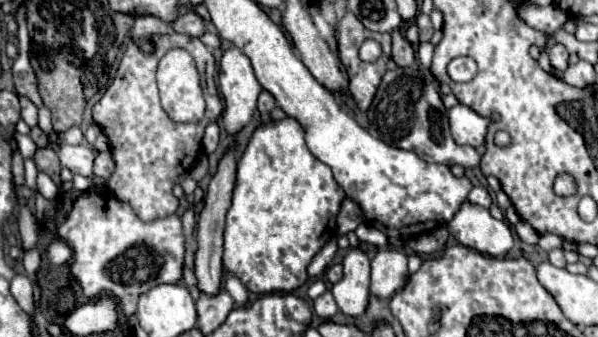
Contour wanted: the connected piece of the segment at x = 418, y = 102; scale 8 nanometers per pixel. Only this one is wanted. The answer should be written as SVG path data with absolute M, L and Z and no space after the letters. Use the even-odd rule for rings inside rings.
M419 65L407 69L387 71L383 81L375 93L375 99L369 109L371 123L375 125L379 139L405 149L413 151L427 163L445 163L445 165L463 165L463 167L477 167L481 157L469 145L457 145L449 133L449 117L447 109L435 89L435 79L429 71L423 71ZM431 129L431 137L429 137Z

